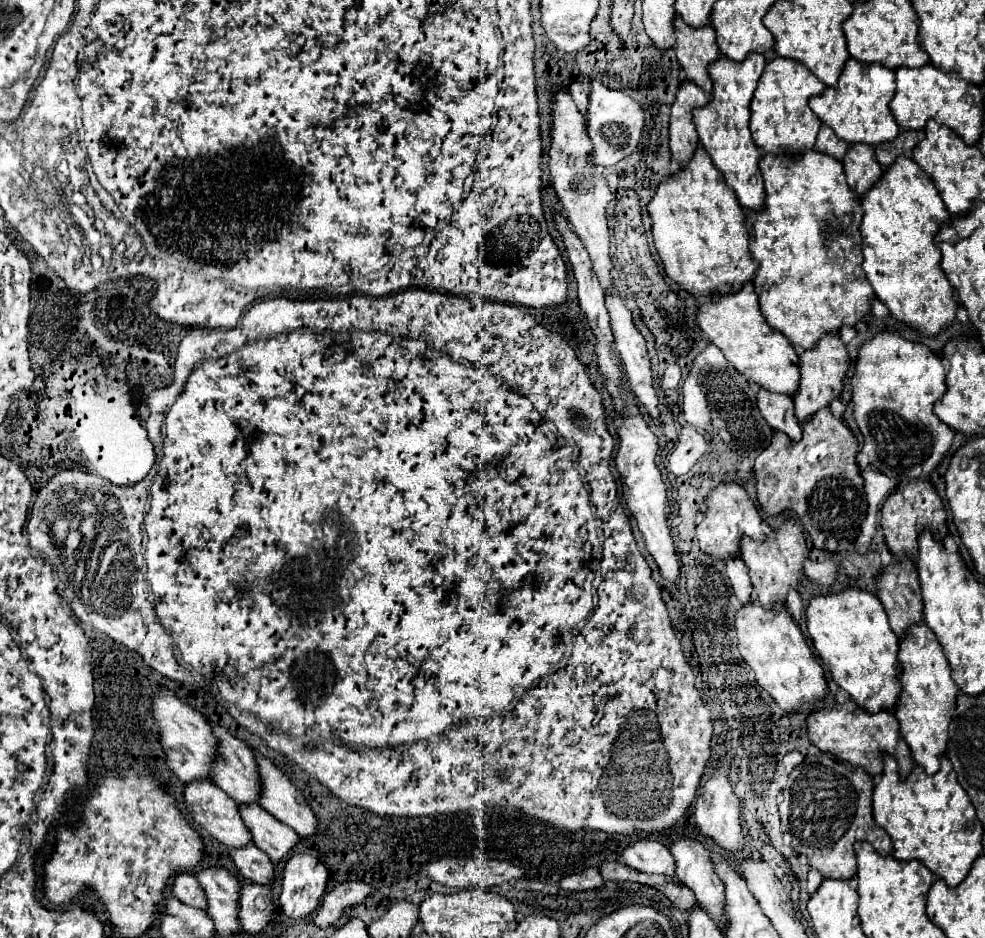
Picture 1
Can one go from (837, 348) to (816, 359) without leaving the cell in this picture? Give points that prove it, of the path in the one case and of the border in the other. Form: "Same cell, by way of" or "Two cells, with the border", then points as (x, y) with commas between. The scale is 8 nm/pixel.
Same cell, by way of (828, 354)

